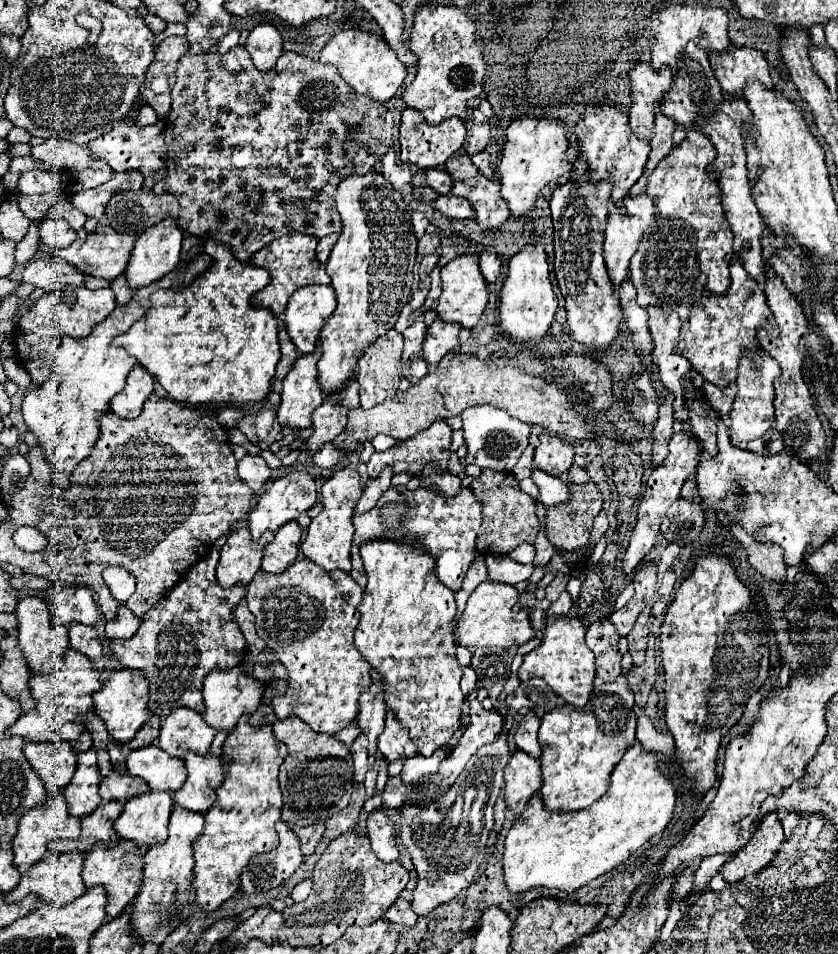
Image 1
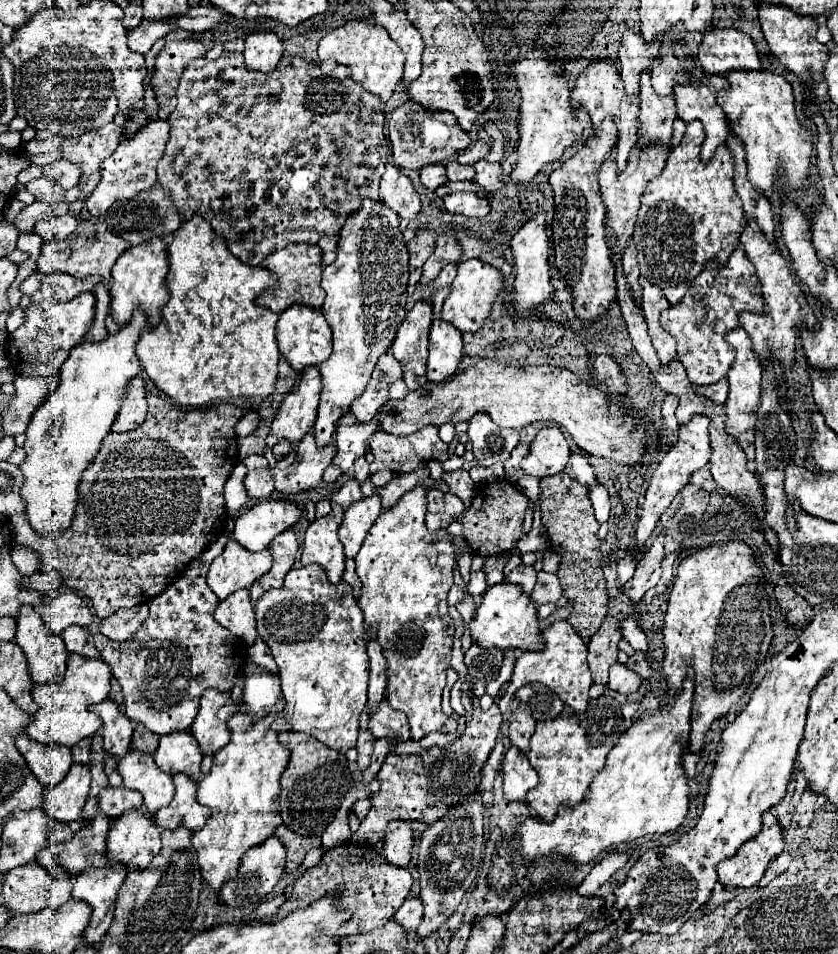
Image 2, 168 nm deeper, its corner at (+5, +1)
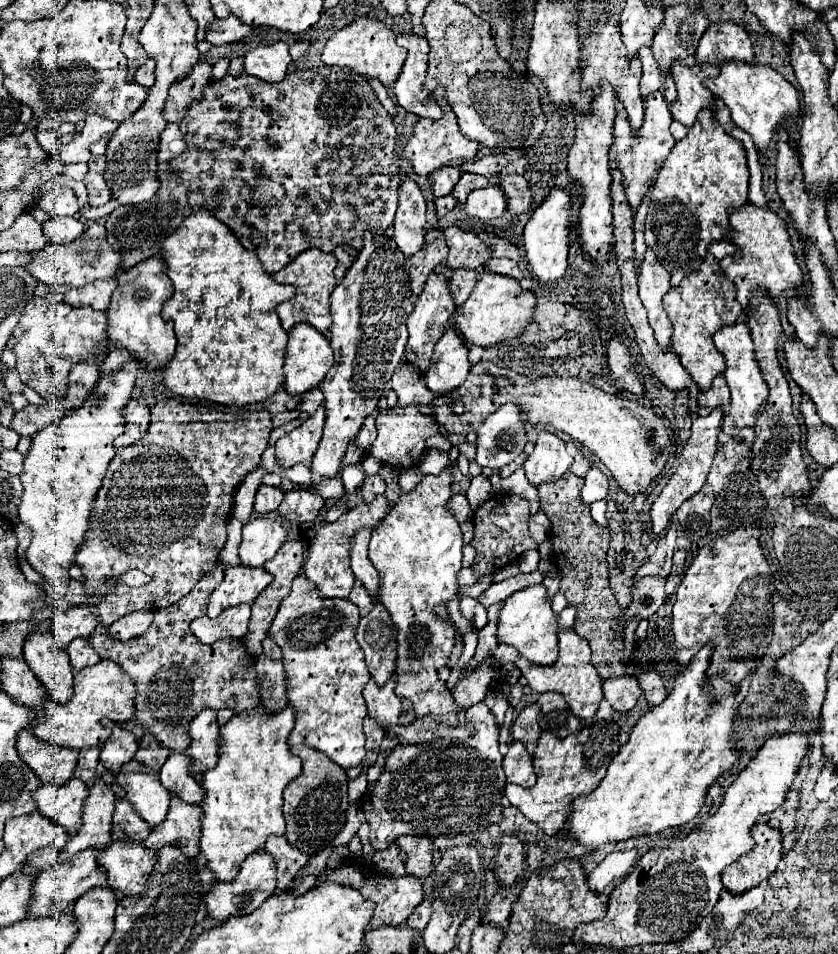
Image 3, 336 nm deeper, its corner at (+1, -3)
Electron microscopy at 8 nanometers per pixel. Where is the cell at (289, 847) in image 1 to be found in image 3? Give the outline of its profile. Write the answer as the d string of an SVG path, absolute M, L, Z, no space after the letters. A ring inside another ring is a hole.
M257 851L251 857L247 857L247 861L243 861L239 875L233 881L229 883L215 881L211 885L211 889L205 895L207 915L217 921L227 921L229 917L235 917L235 915L249 915L273 893L275 893L275 865L271 865L271 859L267 857L267 853Z

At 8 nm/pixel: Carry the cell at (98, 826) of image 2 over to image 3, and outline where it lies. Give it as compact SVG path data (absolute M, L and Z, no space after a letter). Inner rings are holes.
M91 849L77 853L71 861L61 863L59 867L51 867L43 871L35 881L39 881L39 889L33 889L33 901L29 903L27 915L29 917L53 917L65 911L65 907L73 901L77 901L83 893L87 893L93 887L107 887L107 875L97 865L97 853L91 853Z

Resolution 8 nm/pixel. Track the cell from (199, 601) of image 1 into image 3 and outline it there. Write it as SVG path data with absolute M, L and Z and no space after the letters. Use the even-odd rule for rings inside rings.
M215 565L209 575L199 579L187 597L167 609L159 609L141 637L133 637L131 641L109 639L109 633L95 633L89 637L91 647L101 657L115 661L135 681L137 721L173 753L183 753L189 747L189 723L199 711L209 707L215 711L233 709L241 713L259 705L259 677L257 673L245 673L251 667L251 657L243 641L223 639L215 645L203 645L189 631L189 623L205 615L209 597L221 579L221 565Z

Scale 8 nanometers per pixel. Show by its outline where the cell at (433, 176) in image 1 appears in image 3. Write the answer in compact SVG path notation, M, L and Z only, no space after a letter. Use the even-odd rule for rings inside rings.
M441 167L441 169L437 169L437 171L431 175L431 179L433 179L433 195L435 195L435 197L445 197L445 195L449 195L449 193L453 191L455 183L459 181L461 173L463 173L463 171L461 171L459 167Z

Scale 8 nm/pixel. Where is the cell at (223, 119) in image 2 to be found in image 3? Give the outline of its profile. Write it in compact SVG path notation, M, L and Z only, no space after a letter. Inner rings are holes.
M317 67L317 69L305 69L305 71L293 71L289 73L279 85L267 85L265 81L259 81L257 77L251 77L243 73L241 77L227 75L221 81L209 81L205 87L205 95L199 103L195 103L185 119L181 121L183 135L187 137L187 149L183 155L175 157L171 165L175 165L181 173L181 179L185 185L189 185L189 203L193 207L205 207L209 209L219 221L223 221L235 237L241 241L241 245L255 253L261 261L263 269L273 275L281 271L287 263L291 263L299 253L307 249L321 249L323 253L333 253L337 245L349 245L353 249L363 249L363 235L365 231L373 231L379 235L385 235L387 229L395 221L397 201L399 201L399 187L401 187L401 169L399 169L399 155L397 155L397 131L393 125L393 119L383 109L379 99L375 97L373 89L367 85L367 79L363 75L357 75L349 69L341 67Z

